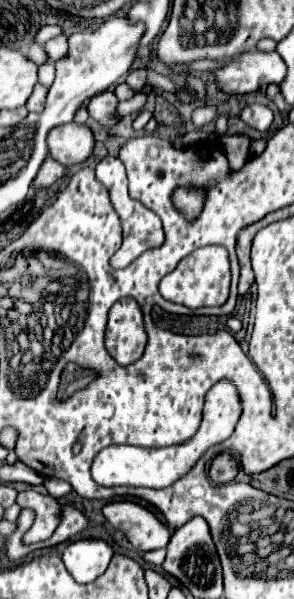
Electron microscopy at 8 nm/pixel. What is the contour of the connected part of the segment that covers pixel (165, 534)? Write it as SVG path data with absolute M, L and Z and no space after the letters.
M110 502L102 508L102 514L116 530L122 530L124 536L144 552L166 548L170 542L172 530L168 530L166 524L136 502Z

